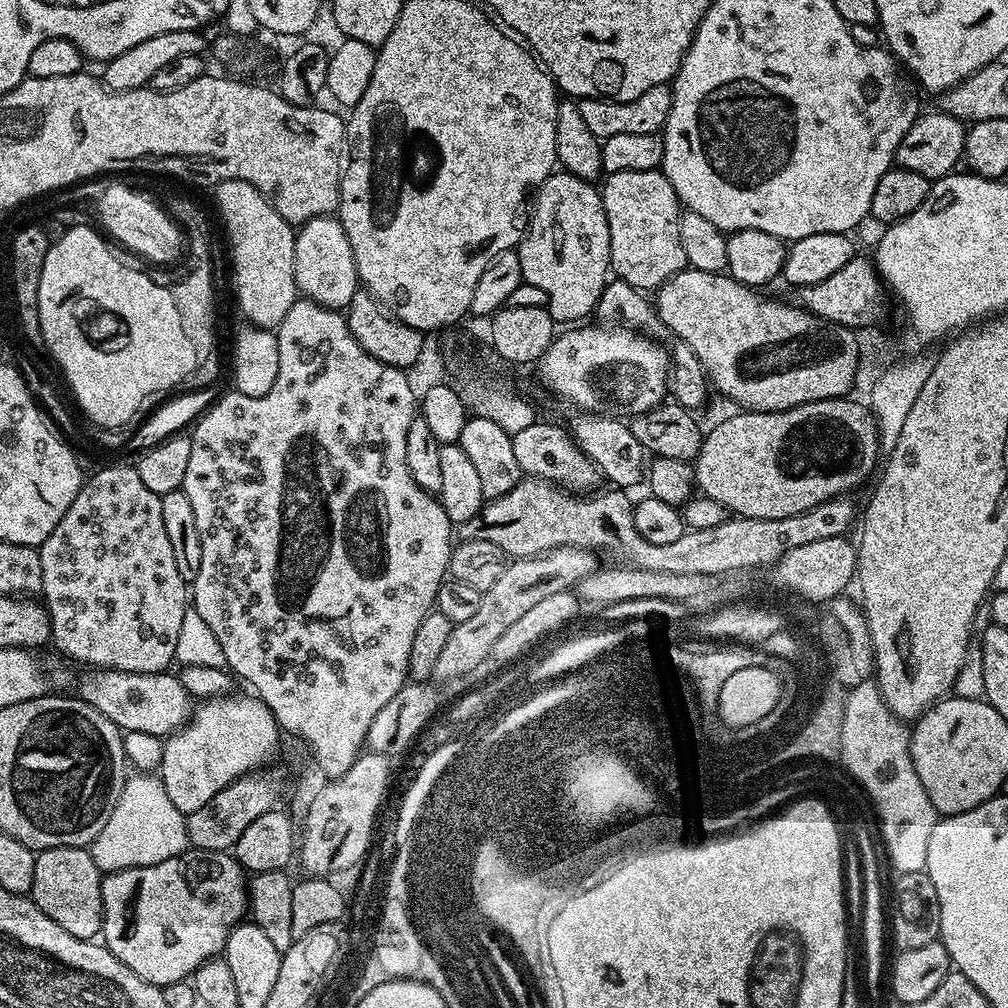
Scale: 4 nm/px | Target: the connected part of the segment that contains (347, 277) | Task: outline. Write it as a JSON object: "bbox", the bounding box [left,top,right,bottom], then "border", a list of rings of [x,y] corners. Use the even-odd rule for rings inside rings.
{"bbox":[294,215,358,309],"border":[[[335,215],[315,216],[299,225],[294,242],[294,274],[296,287],[307,299],[324,308],[347,309],[358,291],[354,250],[350,250],[350,238]]]}

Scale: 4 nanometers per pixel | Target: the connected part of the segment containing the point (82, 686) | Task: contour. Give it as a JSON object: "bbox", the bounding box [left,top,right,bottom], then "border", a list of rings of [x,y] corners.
{"bbox":[74,670,194,738],"border":[[[84,670],[84,673],[82,673],[76,680],[76,689],[74,689],[74,692],[79,699],[86,701],[90,706],[94,706],[94,710],[98,710],[102,714],[106,714],[106,718],[110,718],[110,722],[114,722],[116,727],[123,730],[125,733],[141,731],[142,734],[150,734],[159,738],[167,738],[171,736],[177,728],[185,727],[194,711],[193,697],[189,696],[187,690],[183,688],[179,675],[169,674],[167,671],[155,672],[154,674],[134,674],[133,672],[113,672],[111,670]]]}

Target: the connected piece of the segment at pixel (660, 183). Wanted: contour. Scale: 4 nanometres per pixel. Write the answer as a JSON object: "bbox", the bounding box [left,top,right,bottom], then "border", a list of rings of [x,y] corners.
{"bbox":[603,170,689,290],"border":[[[626,170],[611,173],[603,181],[606,222],[610,226],[611,271],[630,286],[641,290],[655,290],[665,284],[674,274],[689,267],[686,251],[682,248],[679,237],[679,224],[682,215],[680,199],[674,194],[674,186],[664,177],[660,170]]]}

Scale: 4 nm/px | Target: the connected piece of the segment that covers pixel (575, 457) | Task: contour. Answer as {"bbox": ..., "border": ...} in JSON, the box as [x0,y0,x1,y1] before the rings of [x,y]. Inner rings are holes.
{"bbox":[511,422,602,494],"border":[[[536,422],[526,430],[512,434],[511,437],[514,459],[525,477],[551,480],[553,484],[577,494],[587,493],[599,485],[596,483],[601,483],[602,477],[596,469],[596,463],[576,445],[576,440],[567,427],[559,428],[556,424]]]}

